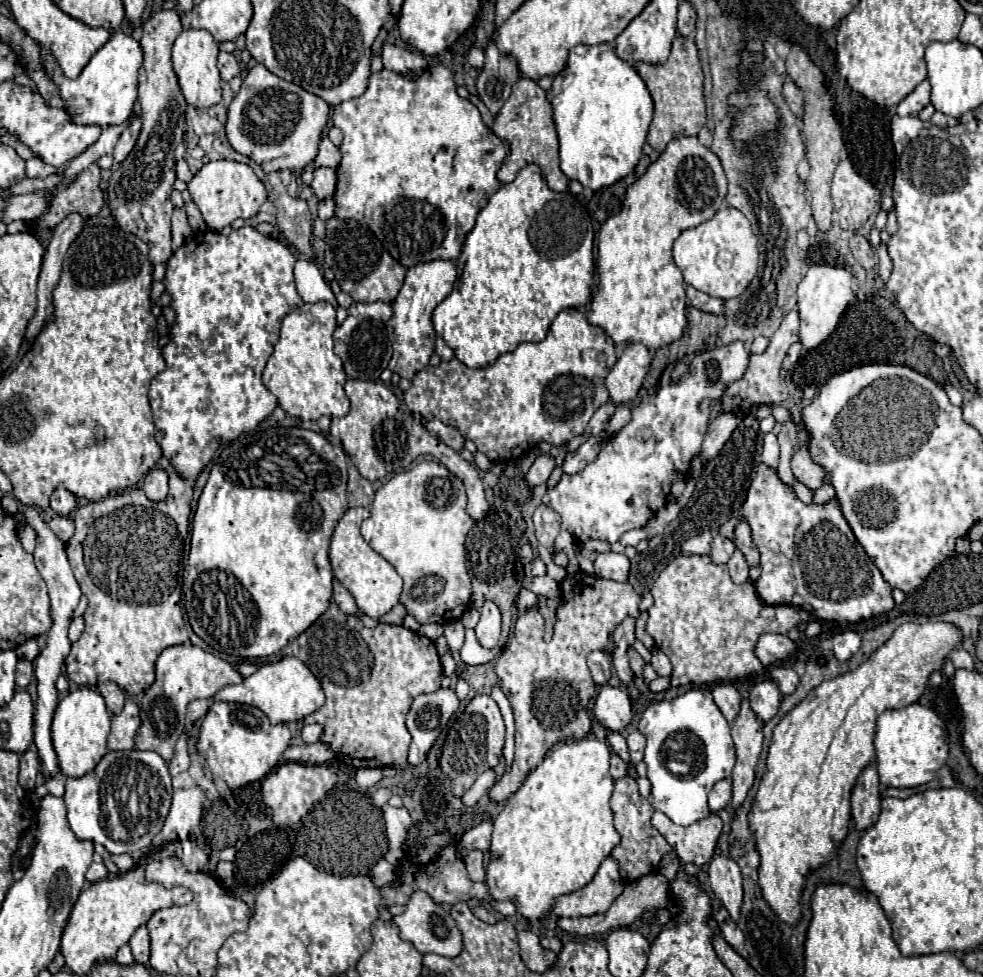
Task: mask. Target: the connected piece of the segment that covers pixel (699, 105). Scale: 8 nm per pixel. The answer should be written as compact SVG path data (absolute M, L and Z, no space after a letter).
M678 34L672 42L672 52L664 64L636 62L634 68L646 82L654 100L654 120L650 124L648 144L656 152L662 152L672 138L696 136L706 122L706 104L702 94L702 68L694 40Z

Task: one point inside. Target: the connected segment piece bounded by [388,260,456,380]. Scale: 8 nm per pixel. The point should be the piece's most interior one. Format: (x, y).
(425, 286)

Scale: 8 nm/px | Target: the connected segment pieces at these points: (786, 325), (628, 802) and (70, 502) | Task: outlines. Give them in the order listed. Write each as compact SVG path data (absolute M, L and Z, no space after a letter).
M792 310L792 312L784 318L784 322L780 324L780 328L774 332L774 336L772 336L772 340L770 340L766 352L762 352L762 354L752 354L752 356L750 356L750 366L748 366L744 378L740 378L738 382L730 384L730 386L724 390L724 394L722 394L722 398L720 398L722 412L736 412L736 414L742 414L742 416L744 416L744 414L748 414L754 406L762 406L762 404L766 404L766 406L770 406L770 404L782 404L782 402L788 398L786 382L780 378L780 364L782 364L782 360L784 360L788 348L790 348L794 342L798 342L796 332L798 332L798 312Z
M624 776L620 780L614 782L614 792L612 792L612 800L610 800L612 812L614 812L614 826L618 830L618 834L622 836L622 842L612 850L612 860L618 862L620 866L620 876L624 882L632 882L638 880L640 876L652 874L658 870L660 858L666 852L672 852L672 846L662 838L662 834L652 826L652 814L654 808L650 804L648 798L642 798L636 786L636 780Z
M60 486L54 490L50 498L50 508L60 516L72 516L72 512L76 510L76 496L68 492L64 486Z

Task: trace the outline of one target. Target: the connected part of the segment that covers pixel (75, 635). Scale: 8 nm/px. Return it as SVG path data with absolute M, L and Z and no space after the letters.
M80 616L71 622L69 627L69 632L68 632L68 637L71 643L74 643L80 638L84 630L84 627L85 627L85 624L84 624L83 616Z

